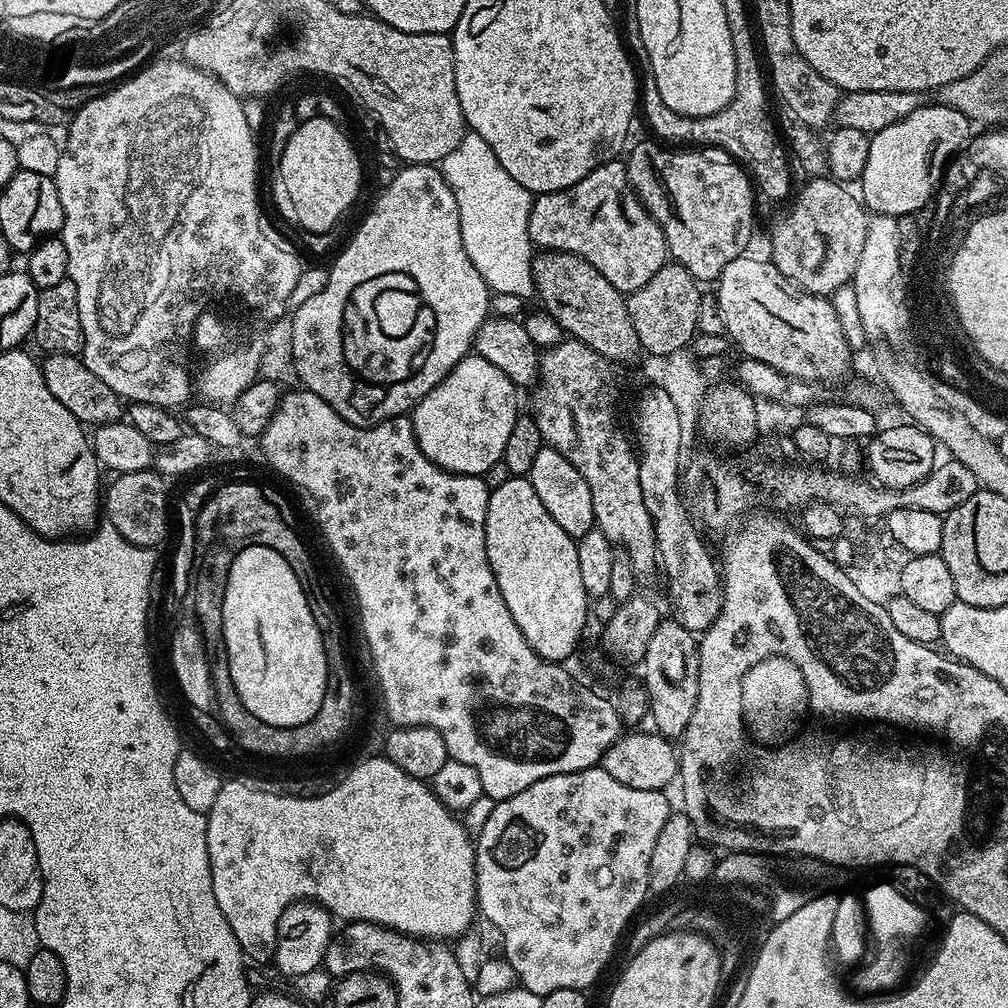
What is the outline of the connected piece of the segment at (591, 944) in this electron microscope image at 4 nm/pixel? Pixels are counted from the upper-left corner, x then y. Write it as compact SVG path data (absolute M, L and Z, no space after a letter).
M603 766L566 774L554 774L550 778L542 778L526 786L526 790L522 790L522 794L514 794L514 798L496 801L493 813L490 814L490 818L486 819L486 824L474 840L476 845L476 906L479 915L481 917L484 915L500 931L500 940L504 943L502 956L508 960L516 972L519 987L543 997L554 990L566 990L567 988L588 990L588 987L599 978L600 971L607 966L608 959L611 958L612 951L615 950L616 943L620 940L620 935L622 935L622 940L626 929L633 923L632 915L639 910L644 896L649 895L650 853L654 851L654 841L662 831L662 826L666 826L666 818L671 816L673 811L672 805L668 803L667 791L634 790L633 787L624 786L616 782L614 778L610 778L610 774Z

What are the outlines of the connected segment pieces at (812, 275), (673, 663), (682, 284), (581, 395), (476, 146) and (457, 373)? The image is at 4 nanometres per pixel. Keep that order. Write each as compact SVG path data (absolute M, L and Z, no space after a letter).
M812 178L807 182L800 193L795 193L792 209L772 228L770 263L805 292L828 298L849 283L854 270L858 270L870 216L863 203L857 197L855 200L841 181Z
M673 618L661 619L654 634L650 634L646 642L646 654L642 661L642 687L648 695L651 727L668 741L676 742L683 737L690 722L690 714L694 714L694 706L698 702L699 657L697 637Z
M675 262L663 264L638 290L634 290L628 297L629 318L637 330L640 347L647 355L673 353L689 347L693 336L697 335L698 308L702 295L701 285L686 270Z
M564 338L557 348L546 351L540 358L540 374L534 385L531 415L542 430L545 445L558 450L586 478L590 486L590 498L594 498L594 518L606 538L617 548L630 554L634 574L638 578L648 576L658 568L655 527L642 500L641 483L638 482L639 462L633 441L628 441L626 433L616 421L616 407L620 404L620 372L615 363L609 361L589 345L580 340Z
M465 131L462 142L446 154L442 161L444 180L458 202L458 222L462 226L462 246L474 262L474 270L482 274L486 286L500 296L532 296L536 291L532 277L534 245L528 233L533 193L526 190L494 158L494 150L486 146L486 138Z
M475 354L464 356L456 363L454 370L450 370L450 374L442 378L442 382L438 382L438 386L434 386L430 394L426 394L426 398L417 402L410 413L412 429L420 449L426 454L426 458L430 458L430 462L443 468L445 472L483 476L486 470L490 470L490 466L494 466L494 462L504 459L506 442L518 415L516 392L518 385L509 376L502 374L502 370L494 366L494 362L486 362L486 358Z

